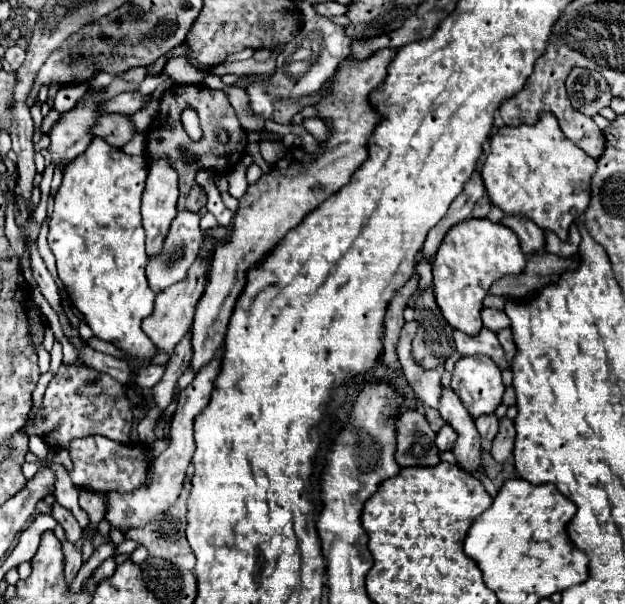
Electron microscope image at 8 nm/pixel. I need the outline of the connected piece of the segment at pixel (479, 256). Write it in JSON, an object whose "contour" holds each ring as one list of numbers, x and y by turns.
{"contour":[[464,220,450,228,446,238,442,240,434,264,434,294,436,302,454,330,460,330,468,336,476,336,482,330,482,302,490,290,490,286,510,274,520,274,524,270,526,256,520,250,518,236,502,226,486,220]]}

